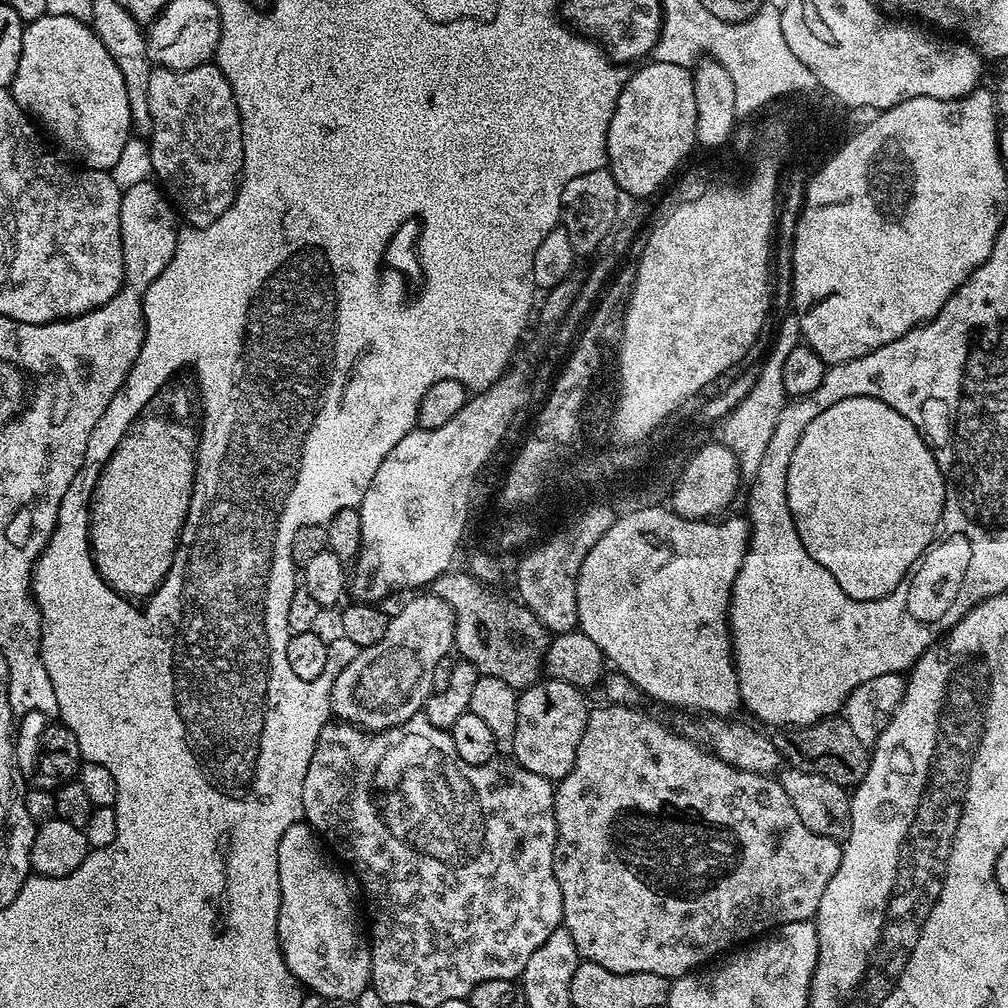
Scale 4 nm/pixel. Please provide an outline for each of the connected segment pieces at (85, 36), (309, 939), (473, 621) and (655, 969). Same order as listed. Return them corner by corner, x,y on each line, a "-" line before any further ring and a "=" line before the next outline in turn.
45,14
25,27
22,54
10,91
18,106
33,121
41,125
44,123
48,127
47,135
52,135
66,151
73,152
85,168
111,170
121,157
129,137
133,135
130,98
126,98
126,82
122,82
122,70
118,70
118,62
110,58
110,50
102,46
96,31
76,17
=
297,822
282,834
282,842
278,842
278,882
280,909
276,937
290,974
294,974
309,993
328,1000
355,1001
372,983
372,946
362,919
362,889
355,875
337,863
320,835
307,822
=
467,571
455,572
439,576
434,585
435,595
448,601
456,615
455,651
457,653
460,651
464,655
461,657
467,663
473,664
479,675
502,678
502,682
506,682
506,686
517,690
523,690
529,688
531,684
535,684
545,671
544,655
550,639
548,629
542,626
542,622
538,622
536,615
525,604
521,604
519,599
507,600
506,597
499,596
495,592
495,587
477,580
=
607,702
601,703
601,705
601,708
593,707
589,711
586,730
582,734
582,742
578,742
578,754
574,754
574,766
570,766
570,772
554,788
556,793
554,798
554,818
556,819
554,878
558,878
558,890
562,890
562,910
564,911
562,924
563,927
570,930
570,938
574,938
574,946
578,950
580,959
598,962
598,966
606,966
606,970
614,970
618,974
638,974
641,972
642,974
662,974
669,978
675,978
685,976
687,972
697,971
701,966
707,965
711,961
708,960
711,956
718,955
717,957
719,957
725,950
731,949
741,942
751,941
761,934
771,933
773,930
781,928
783,924
812,920
816,915
816,911
818,911
818,902
822,902
822,893
826,890
830,878
834,878
834,870
838,870
842,848
837,841
826,838
822,834
814,834
814,830
810,830
810,826
806,826
802,822
802,818
798,818
798,810
794,810
794,802
790,802
790,798
786,794
786,790
780,785
779,779
756,774
750,770
738,770
734,766
722,762
722,758
713,756
711,751
705,750
695,739
693,739
694,741
687,740
686,737
671,732
662,721
647,716
642,710
643,707
630,704
609,704

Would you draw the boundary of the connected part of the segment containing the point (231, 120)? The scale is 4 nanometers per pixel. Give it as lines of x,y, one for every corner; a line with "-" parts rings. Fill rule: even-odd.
214,63
200,64
190,70
170,70
159,66
153,67
150,74
150,116
152,118
152,130
150,133
150,147
152,153
152,171
155,179
166,189
171,203
178,209
179,215
184,216
189,225
194,228
205,228
210,222
217,220
234,202
236,189
240,186
240,174
244,170
244,143
242,142
242,125
240,125
240,111
236,105
236,95
232,92
230,82
226,74

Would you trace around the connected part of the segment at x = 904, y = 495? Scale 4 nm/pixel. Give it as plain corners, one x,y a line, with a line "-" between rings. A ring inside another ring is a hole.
860,392
860,396
840,396
840,400
832,400
828,408
820,408
808,424
804,424
804,432
796,436
796,448
792,448
792,456
788,456
788,464
784,464
784,508
788,508
788,520
792,520
792,532
796,532
796,540
800,540
800,548
812,553
816,568
831,568
832,585
844,592
844,600
852,600
852,604
880,604
880,600
890,598
894,590
900,589
905,577
911,573
917,563
916,544
912,540
887,540
888,535
912,536
917,532
924,536
927,532
935,533
941,527
944,515
944,482
946,473
940,464
940,456
936,456
936,444
928,440
928,432
908,416
908,412
900,412
896,404
888,404
880,392
872,396
872,392

